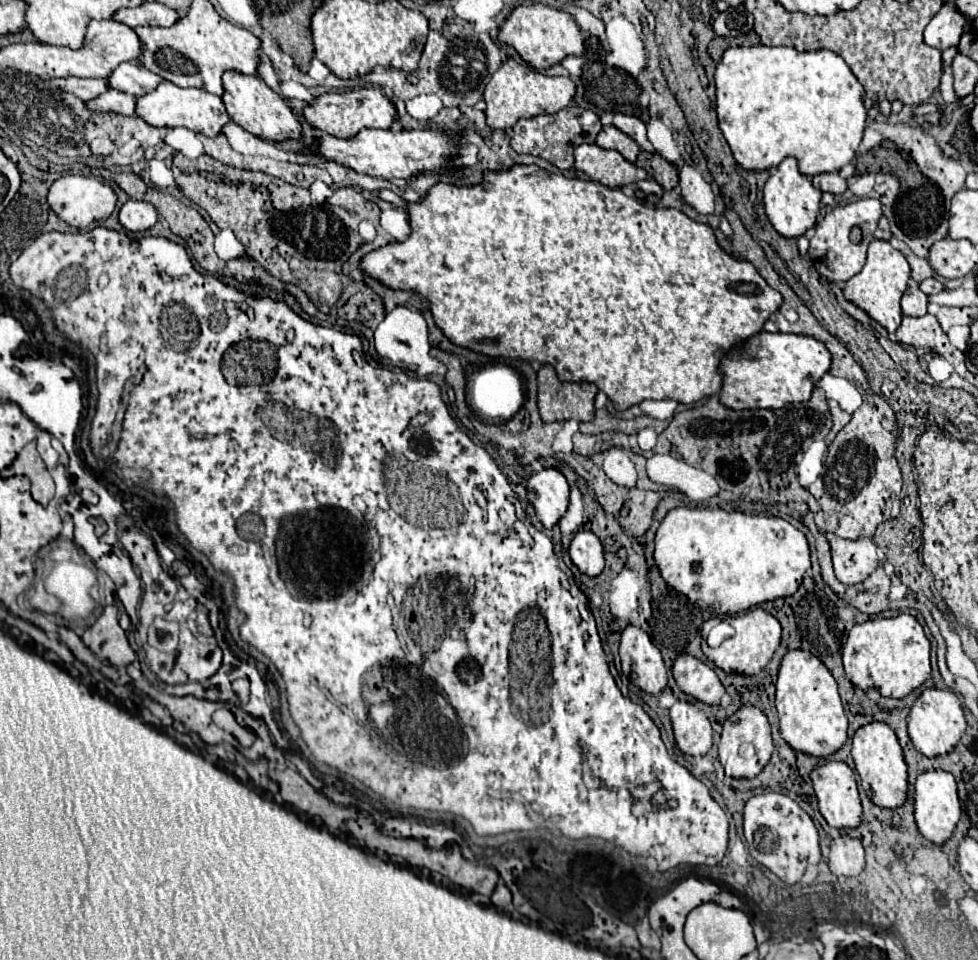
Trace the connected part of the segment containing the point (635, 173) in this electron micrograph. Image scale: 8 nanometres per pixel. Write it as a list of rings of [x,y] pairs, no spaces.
[[[579,145],[575,149],[575,169],[611,189],[647,179],[647,173],[623,159],[621,153],[607,151],[597,145]]]

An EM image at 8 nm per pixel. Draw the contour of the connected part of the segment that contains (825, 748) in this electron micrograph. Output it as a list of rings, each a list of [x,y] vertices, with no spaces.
[[[789,651],[777,677],[777,713],[783,739],[791,749],[813,757],[827,757],[839,751],[847,741],[847,717],[843,711],[837,683],[829,669],[809,651]]]

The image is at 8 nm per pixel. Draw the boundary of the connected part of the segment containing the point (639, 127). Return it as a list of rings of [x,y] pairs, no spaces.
[[[617,113],[615,119],[613,119],[613,125],[617,129],[621,129],[623,133],[627,133],[633,141],[637,141],[637,145],[643,149],[643,151],[649,151],[649,153],[655,153],[653,151],[653,145],[649,143],[647,135],[645,135],[645,123],[633,115],[623,115],[623,113]]]

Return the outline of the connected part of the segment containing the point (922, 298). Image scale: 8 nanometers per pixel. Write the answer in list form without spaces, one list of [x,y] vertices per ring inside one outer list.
[[[907,287],[901,297],[901,311],[909,317],[923,317],[927,313],[927,295],[917,287]]]

